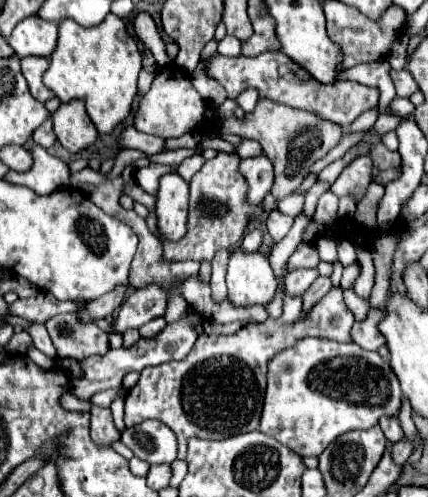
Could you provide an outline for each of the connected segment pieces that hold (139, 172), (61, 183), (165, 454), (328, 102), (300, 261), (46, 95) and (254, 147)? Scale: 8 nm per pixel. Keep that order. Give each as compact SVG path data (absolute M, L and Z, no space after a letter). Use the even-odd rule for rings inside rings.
M151 163L151 165L147 165L147 167L135 169L133 177L135 177L135 181L137 181L147 193L155 195L155 193L157 193L157 187L159 187L159 179L161 179L165 173L173 173L175 169L177 169L177 167L173 167L173 165L155 165L155 163Z
M38 145L32 150L32 155L35 163L27 173L9 171L7 175L3 175L3 181L31 187L39 195L49 195L51 191L69 187L69 167L65 161L49 155L47 150Z
M143 421L121 431L121 441L135 453L135 457L149 465L173 463L177 457L177 439L173 431L159 421Z
M271 51L257 57L215 55L207 63L207 73L225 87L229 99L235 99L247 87L255 87L259 91L259 97L269 97L277 103L283 103L295 109L313 111L319 117L329 119L337 125L349 125L353 119L357 119L359 113L373 109L379 99L379 91L355 81L337 81L333 85L323 85L313 75L309 75L309 71L305 71L293 59L283 55L283 51Z
M301 243L295 253L289 257L289 269L301 269L301 267L317 267L319 263L319 251L315 243Z
M25 57L25 59L21 59L21 69L23 69L23 77L27 79L29 91L41 103L45 103L47 99L55 97L43 85L43 73L47 71L47 67L49 67L49 59L45 59L45 57Z
M243 139L239 145L235 145L235 151L239 157L249 157L249 155L259 155L261 153L261 145L253 139Z

